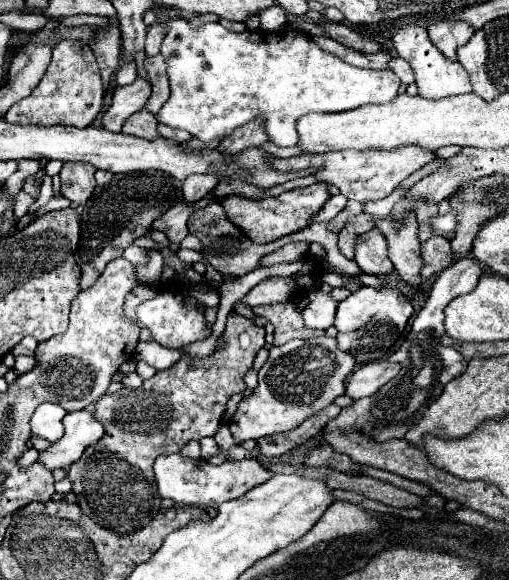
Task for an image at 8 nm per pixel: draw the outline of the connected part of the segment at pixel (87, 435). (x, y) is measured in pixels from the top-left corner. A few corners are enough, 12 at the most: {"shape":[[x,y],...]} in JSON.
{"shape":[[90,410],[64,416],[64,436],[38,458],[48,470],[70,466],[104,426]]}

